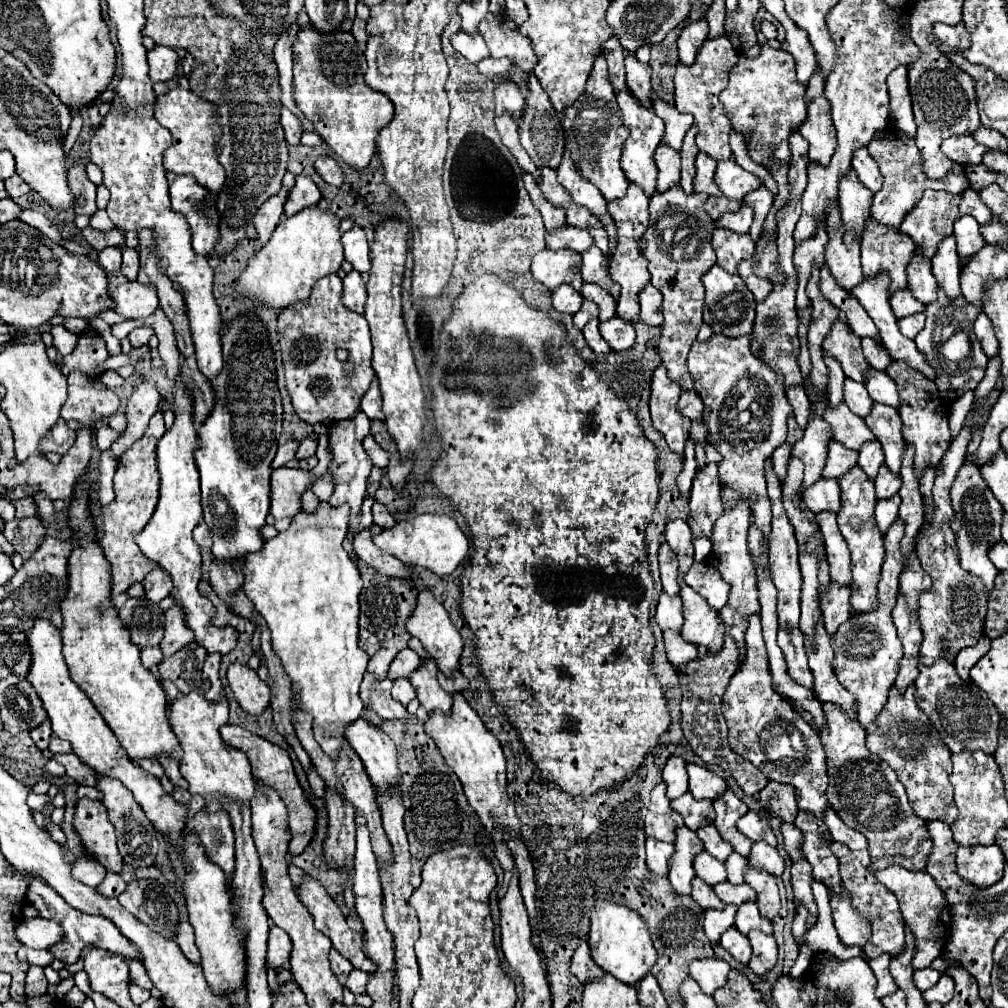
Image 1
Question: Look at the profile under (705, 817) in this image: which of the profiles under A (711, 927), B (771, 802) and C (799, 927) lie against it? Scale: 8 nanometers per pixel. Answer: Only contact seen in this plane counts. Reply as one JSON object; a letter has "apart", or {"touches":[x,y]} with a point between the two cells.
{"A":"apart","B":"apart","C":"apart"}

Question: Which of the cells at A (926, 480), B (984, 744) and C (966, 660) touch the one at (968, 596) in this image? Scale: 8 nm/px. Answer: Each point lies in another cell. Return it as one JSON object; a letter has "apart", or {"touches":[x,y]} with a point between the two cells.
{"A":{"touches":[933,485]},"B":{"touches":[936,660]},"C":{"touches":[967,647]}}

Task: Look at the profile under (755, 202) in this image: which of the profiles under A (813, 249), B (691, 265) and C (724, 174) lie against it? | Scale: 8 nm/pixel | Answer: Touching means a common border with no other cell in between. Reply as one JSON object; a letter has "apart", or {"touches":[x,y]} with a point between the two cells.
{"A":"apart","B":"apart","C":{"touches":[751,191]}}

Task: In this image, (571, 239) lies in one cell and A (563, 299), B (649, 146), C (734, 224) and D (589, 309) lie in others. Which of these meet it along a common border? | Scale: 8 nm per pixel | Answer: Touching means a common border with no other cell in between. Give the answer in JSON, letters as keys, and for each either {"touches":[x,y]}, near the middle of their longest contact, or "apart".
{"A":"apart","B":"apart","C":"apart","D":"apart"}

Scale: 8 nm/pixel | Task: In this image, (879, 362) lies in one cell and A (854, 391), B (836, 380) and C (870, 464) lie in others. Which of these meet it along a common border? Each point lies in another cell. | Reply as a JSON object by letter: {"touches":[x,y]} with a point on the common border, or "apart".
{"A":"apart","B":"apart","C":"apart"}

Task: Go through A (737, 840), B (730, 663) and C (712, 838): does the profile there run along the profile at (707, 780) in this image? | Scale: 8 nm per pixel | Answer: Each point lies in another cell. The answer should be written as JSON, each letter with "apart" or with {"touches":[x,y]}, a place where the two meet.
{"A":{"touches":[720,795]},"B":{"touches":[707,765]},"C":"apart"}

